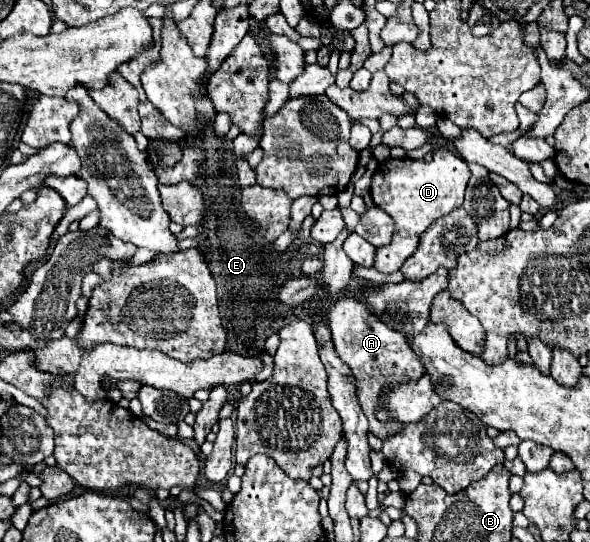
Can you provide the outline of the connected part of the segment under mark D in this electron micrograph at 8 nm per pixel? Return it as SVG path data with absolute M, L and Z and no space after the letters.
M436 149L434 151L434 159L428 163L428 161L414 161L414 159L388 159L384 163L380 163L380 167L376 169L374 173L374 179L372 179L372 199L374 199L374 205L380 207L382 211L386 211L392 219L394 219L394 235L392 235L392 241L384 247L378 247L376 249L376 257L374 257L374 267L380 271L380 273L394 273L402 267L402 263L412 257L416 253L416 247L418 247L418 239L420 235L442 215L450 213L452 209L460 207L462 201L464 201L464 191L468 187L468 179L470 179L470 169L466 165L464 159L460 159L456 153L448 151L448 149Z

